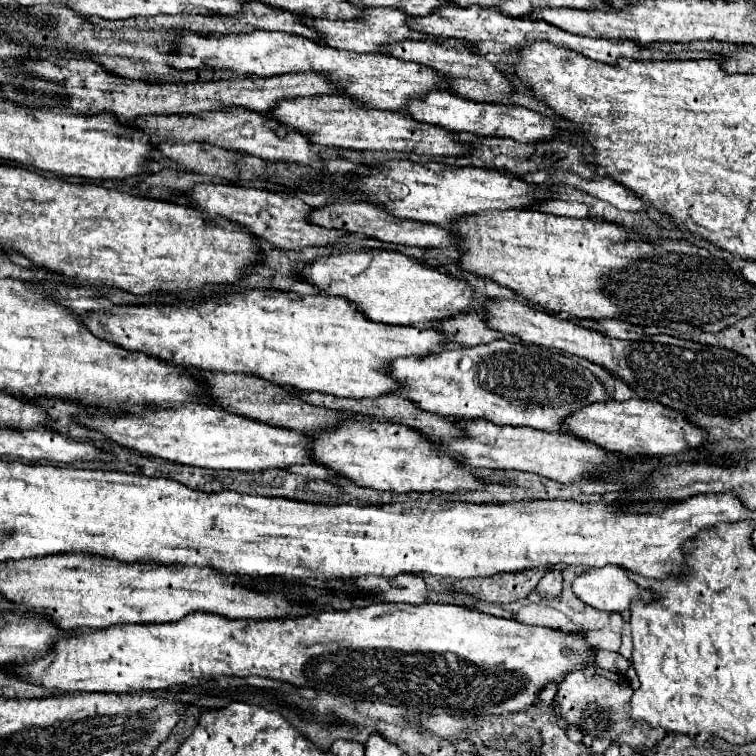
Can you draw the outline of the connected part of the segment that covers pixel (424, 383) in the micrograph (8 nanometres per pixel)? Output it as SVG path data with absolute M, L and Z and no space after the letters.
M492 341L458 351L444 349L422 359L396 359L390 371L404 385L404 397L430 413L454 421L486 419L496 425L562 431L570 413L612 399L596 375L576 357L522 341Z

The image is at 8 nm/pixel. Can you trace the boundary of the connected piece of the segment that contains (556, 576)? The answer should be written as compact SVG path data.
M550 569L538 583L536 591L542 595L542 597L548 597L548 599L556 599L562 595L562 573L560 569Z

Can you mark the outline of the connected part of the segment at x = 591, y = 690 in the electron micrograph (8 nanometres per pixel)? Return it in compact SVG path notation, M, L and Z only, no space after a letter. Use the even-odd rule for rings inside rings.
M586 667L582 671L570 673L560 685L554 697L554 707L558 707L558 715L566 721L566 727L578 727L584 737L582 743L592 753L604 753L612 743L630 745L636 753L640 749L652 749L664 739L664 731L648 731L644 723L630 719L630 699L632 687L624 675L600 669Z

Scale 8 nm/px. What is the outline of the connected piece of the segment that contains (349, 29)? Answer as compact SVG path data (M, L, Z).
M366 9L358 19L350 21L330 21L330 19L310 19L308 25L316 27L326 37L322 39L324 45L330 45L334 49L348 49L358 53L382 53L382 47L404 41L404 39L428 39L426 35L418 35L414 29L408 27L408 13L402 13L402 9Z

